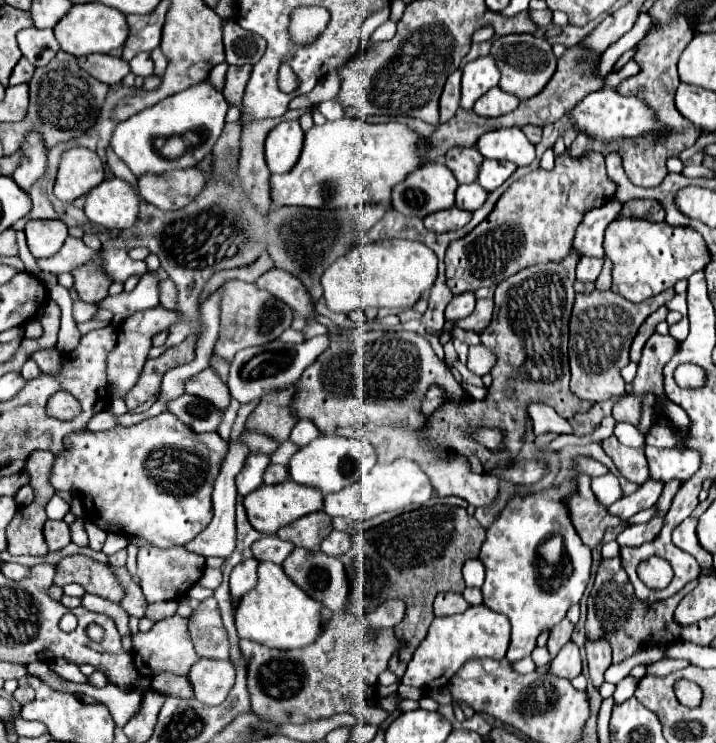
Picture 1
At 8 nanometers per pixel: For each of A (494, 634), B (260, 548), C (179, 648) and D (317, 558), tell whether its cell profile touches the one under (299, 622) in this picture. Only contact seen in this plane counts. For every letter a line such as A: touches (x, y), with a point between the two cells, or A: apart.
A: apart
B: touches (270, 561)
C: apart
D: touches (305, 591)

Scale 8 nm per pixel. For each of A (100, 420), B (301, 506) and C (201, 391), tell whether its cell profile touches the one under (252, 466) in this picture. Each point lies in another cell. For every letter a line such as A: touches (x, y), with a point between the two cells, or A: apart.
A: apart
B: touches (253, 490)
C: apart

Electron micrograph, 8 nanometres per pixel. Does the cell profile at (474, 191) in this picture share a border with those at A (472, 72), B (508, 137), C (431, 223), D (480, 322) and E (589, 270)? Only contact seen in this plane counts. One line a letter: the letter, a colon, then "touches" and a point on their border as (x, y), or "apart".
A: apart
B: apart
C: touches (462, 209)
D: apart
E: apart

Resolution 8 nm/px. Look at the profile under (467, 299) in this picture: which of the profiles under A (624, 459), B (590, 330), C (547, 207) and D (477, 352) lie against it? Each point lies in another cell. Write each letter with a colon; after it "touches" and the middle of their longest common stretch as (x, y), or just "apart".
A: apart
B: apart
C: touches (463, 291)
D: apart

